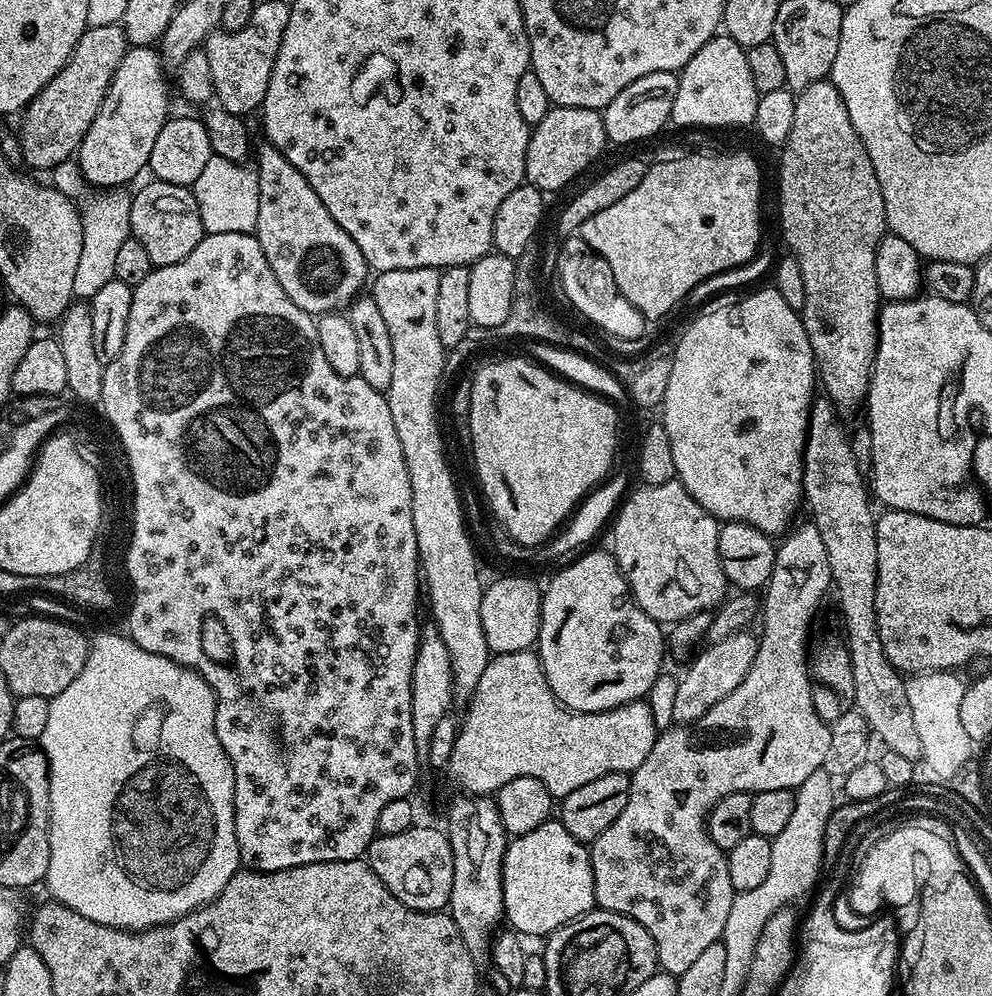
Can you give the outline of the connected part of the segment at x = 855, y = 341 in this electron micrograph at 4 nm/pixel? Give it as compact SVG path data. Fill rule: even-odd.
M831 79L814 82L814 86L806 86L796 96L794 106L794 123L790 129L790 138L779 149L780 152L780 228L784 231L784 240L788 243L787 251L798 262L802 270L802 282L806 285L806 302L802 309L802 319L806 338L810 338L810 350L812 358L816 361L818 384L823 395L828 398L837 410L852 412L856 407L863 405L868 399L868 383L872 377L872 367L876 357L876 329L878 317L882 307L880 291L878 290L878 278L874 278L874 258L878 250L878 242L886 234L888 219L882 202L882 186L878 186L878 174L874 174L874 166L870 163L870 154L866 154L866 146L858 138L854 130L854 122L850 122L850 114L846 114L846 102L842 102L842 96L832 85Z

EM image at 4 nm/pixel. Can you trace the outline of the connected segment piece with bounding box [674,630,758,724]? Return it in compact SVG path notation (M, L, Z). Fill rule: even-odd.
M745 630L730 634L728 638L713 640L707 645L709 648L705 652L697 651L691 657L692 665L685 670L684 677L681 675L676 682L678 686L678 694L674 697L676 724L692 724L698 718L702 718L702 714L706 714L706 710L710 710L714 702L722 702L726 694L738 690L738 682L742 682L742 678L750 674L750 666L754 666L756 657L758 640L750 633L751 631Z

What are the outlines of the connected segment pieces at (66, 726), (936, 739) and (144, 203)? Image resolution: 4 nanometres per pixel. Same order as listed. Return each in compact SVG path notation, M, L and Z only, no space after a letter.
M104 632L97 640L93 639L91 641L88 657L81 673L74 678L66 690L62 690L61 693L49 699L46 730L38 739L39 747L43 748L48 759L48 781L50 782L50 826L48 827L48 833L50 834L50 866L48 867L46 885L48 884L49 890L52 891L51 899L55 903L64 904L70 910L82 914L82 918L90 918L90 922L98 922L102 926L126 928L130 932L143 932L145 928L157 928L160 924L169 924L172 920L182 918L187 912L193 912L195 908L212 903L212 901L218 898L218 894L222 894L226 882L230 882L232 875L235 872L241 871L240 851L238 850L236 831L234 830L234 818L236 817L234 814L234 786L236 785L236 775L226 750L222 750L222 742L218 742L218 734L216 733L216 701L216 692L200 673L195 672L193 668L176 664L170 658L162 658L162 654L150 654L150 650L142 650L142 646L138 646L133 642L131 636L127 634L119 636L116 632Z
M955 671L946 672L922 672L912 674L906 680L906 695L910 700L911 713L914 714L915 729L918 730L919 741L921 742L922 764L925 764L934 775L940 780L955 781L959 771L968 766L968 760L974 756L973 742L970 734L962 726L962 694L964 693L965 681L960 681Z
M155 178L149 181L149 184L142 185L132 196L131 235L138 242L142 242L146 254L150 254L150 262L155 267L161 268L174 262L182 262L182 258L186 258L186 254L190 254L190 250L198 246L198 242L206 233L202 226L198 202L192 194L191 187Z

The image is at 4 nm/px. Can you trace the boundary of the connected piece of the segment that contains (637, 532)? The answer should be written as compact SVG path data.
M673 478L661 485L644 484L637 492L629 491L611 521L610 551L626 578L628 590L638 607L661 625L673 626L691 615L715 609L725 599L726 581L718 558L720 524Z

